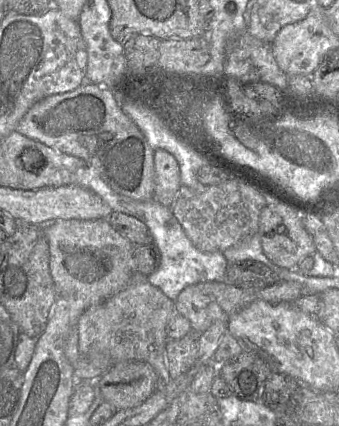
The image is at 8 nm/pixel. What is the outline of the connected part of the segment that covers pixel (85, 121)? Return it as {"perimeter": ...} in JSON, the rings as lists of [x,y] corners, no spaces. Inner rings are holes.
{"perimeter":[[[82,84],[72,91],[47,96],[34,103],[19,122],[16,131],[65,154],[83,159],[86,166],[95,168],[101,178],[118,194],[133,200],[151,200],[155,191],[155,150],[138,126],[124,113],[120,100],[123,98],[110,88]]]}

